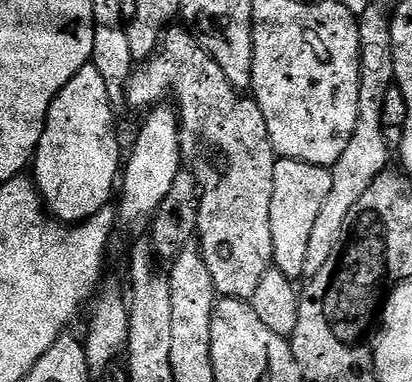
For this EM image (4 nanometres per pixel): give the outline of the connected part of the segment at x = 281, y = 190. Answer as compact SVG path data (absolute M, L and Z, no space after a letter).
M276 159L273 170L273 202L269 202L269 234L273 234L274 268L285 278L299 282L305 277L305 258L309 247L309 237L313 226L321 214L321 206L325 206L325 198L329 198L329 189L333 187L331 168L322 168L304 160Z

